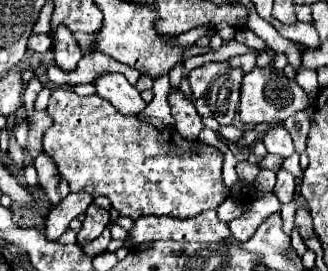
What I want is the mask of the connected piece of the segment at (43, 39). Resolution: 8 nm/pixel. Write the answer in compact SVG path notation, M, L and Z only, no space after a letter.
M33 34L33 36L29 38L29 48L35 50L35 52L47 52L49 46L51 46L49 34L39 34L39 36Z

